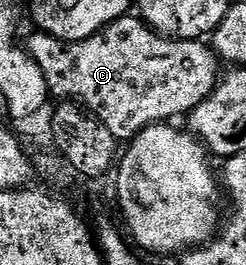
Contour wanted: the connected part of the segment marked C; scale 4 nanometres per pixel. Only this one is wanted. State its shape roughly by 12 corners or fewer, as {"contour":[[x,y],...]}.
{"contour":[[136,16],[26,49],[53,99],[118,140],[191,114],[222,74],[211,45]]}

